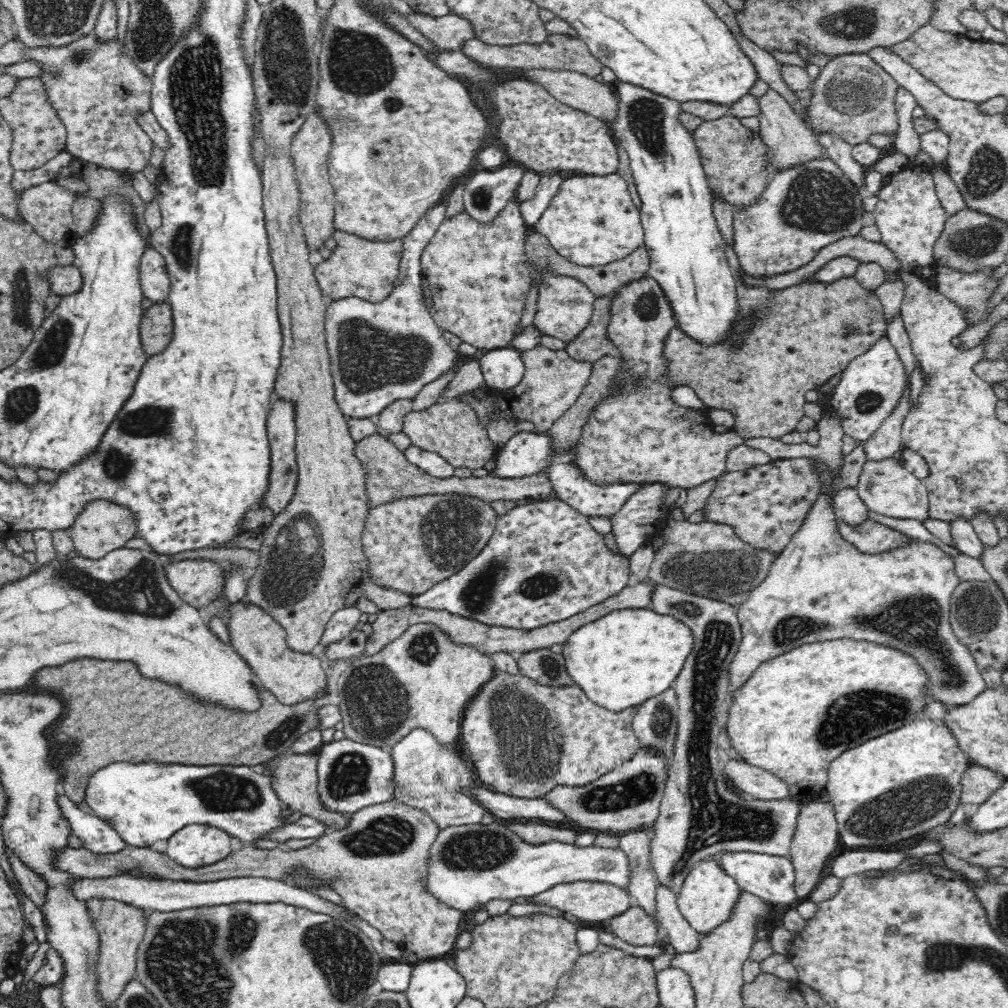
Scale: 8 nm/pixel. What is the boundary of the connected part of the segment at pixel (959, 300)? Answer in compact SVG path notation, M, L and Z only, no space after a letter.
M936 267L934 288L948 300L968 309L968 324L974 320L985 320L985 302L998 281L990 282L988 276L994 268L984 268L980 272L958 272L949 268Z

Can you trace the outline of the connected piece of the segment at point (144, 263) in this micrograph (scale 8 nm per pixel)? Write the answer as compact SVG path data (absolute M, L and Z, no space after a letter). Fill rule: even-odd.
M149 247L140 260L140 284L143 295L158 304L169 297L169 276L163 256Z

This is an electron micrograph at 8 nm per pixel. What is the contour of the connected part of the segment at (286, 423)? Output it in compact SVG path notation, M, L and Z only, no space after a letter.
M274 399L267 418L267 434L269 437L272 469L270 469L270 487L265 500L260 503L263 509L275 510L276 514L292 500L297 482L297 458L295 454L296 424L293 406L289 402Z

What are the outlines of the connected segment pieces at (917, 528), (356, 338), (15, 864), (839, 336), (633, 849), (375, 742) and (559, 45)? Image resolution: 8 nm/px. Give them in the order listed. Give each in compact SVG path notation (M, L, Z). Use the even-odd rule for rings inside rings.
M870 510L870 519L882 525L884 524L886 527L896 530L909 538L934 542L954 558L962 555L961 550L956 546L948 546L933 536L917 518L892 518L892 516L884 516L884 514L878 514L878 512Z
M439 204L425 210L416 226L406 233L403 239L401 259L398 271L399 285L394 285L392 290L380 302L370 302L363 298L348 297L335 301L329 300L325 310L324 326L327 349L330 357L330 370L336 391L336 402L340 405L342 413L348 417L370 417L377 415L396 400L414 400L421 390L438 380L448 372L457 372L456 362L460 358L458 346L462 341L451 332L442 330L432 318L429 307L426 306L421 289L420 257L424 247L434 236L438 226L441 226L446 216L446 204Z
M6 843L2 848L17 884L23 890L25 896L34 902L42 913L42 925L48 935L49 923L45 916L45 910L42 910L46 907L46 894L48 894L49 890L46 878L42 877L38 871L34 871L30 865L26 865L26 861L22 861L22 857L18 857L18 854L14 853L14 849L10 848Z
M853 276L841 278L836 282L830 282L830 284L824 282L806 282L806 284L798 284L778 291L771 290L768 286L760 285L752 287L746 286L746 284L739 284L737 286L737 293L738 305L740 305L738 321L741 320L742 316L746 316L746 314L758 315L758 317L760 317L760 321L752 328L752 332L748 332L748 336L746 336L746 340L744 340L742 346L731 346L728 336L722 344L714 344L710 346L710 348L706 348L703 344L698 344L691 338L688 338L680 328L675 326L670 330L668 338L666 338L666 342L664 342L664 357L666 357L666 361L670 363L670 381L674 383L674 386L686 385L692 387L698 395L698 398L701 399L702 404L707 408L728 410L730 414L733 414L735 420L732 430L736 431L744 441L750 438L781 439L783 436L794 431L797 428L799 419L805 415L804 405L807 402L804 395L806 392L808 392L808 390L814 390L822 386L822 384L826 384L835 374L844 372L844 369L853 358L870 350L870 347L886 334L887 325L883 317L881 300L873 291L862 288Z
M652 826L624 833L619 836L619 849L625 852L629 862L628 884L625 888L632 898L631 905L642 908L654 923L659 924L661 943L666 945L665 930L660 925L656 902L656 892L660 884L651 868L652 838Z
M414 624L410 626L400 638L396 638L394 642L390 642L384 650L380 650L378 654L372 656L360 656L360 658L354 659L351 665L344 670L344 672L338 677L337 688L338 696L340 696L340 702L338 702L338 708L341 712L342 728L345 738L348 740L354 740L362 744L369 744L370 746L377 746L378 748L391 750L402 740L406 738L407 734L410 734L412 730L426 730L430 734L434 735L434 738L442 745L450 748L456 746L458 738L461 735L461 724L466 706L469 706L475 696L478 696L478 692L482 690L482 686L486 682L490 682L492 676L496 673L495 667L491 663L490 656L486 654L480 654L477 650L474 650L471 646L458 646L449 641L449 638L434 624Z
M549 33L548 40L537 45L530 43L510 46L488 46L478 38L468 40L462 48L464 55L478 61L485 67L520 68L520 70L570 70L576 71L594 79L602 72L603 64L586 46L580 37L570 37L562 33Z

